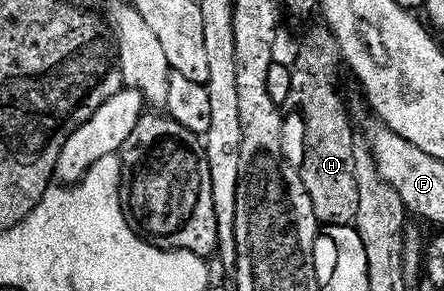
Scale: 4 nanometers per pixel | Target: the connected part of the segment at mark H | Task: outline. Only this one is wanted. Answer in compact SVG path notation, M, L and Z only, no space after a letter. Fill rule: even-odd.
M324 24L314 27L306 36L294 62L291 63L292 87L281 110L302 114L304 118L304 152L298 166L301 182L312 200L319 225L353 225L359 214L359 186L355 174L356 135L352 130L346 106L332 84L342 68L339 44Z

